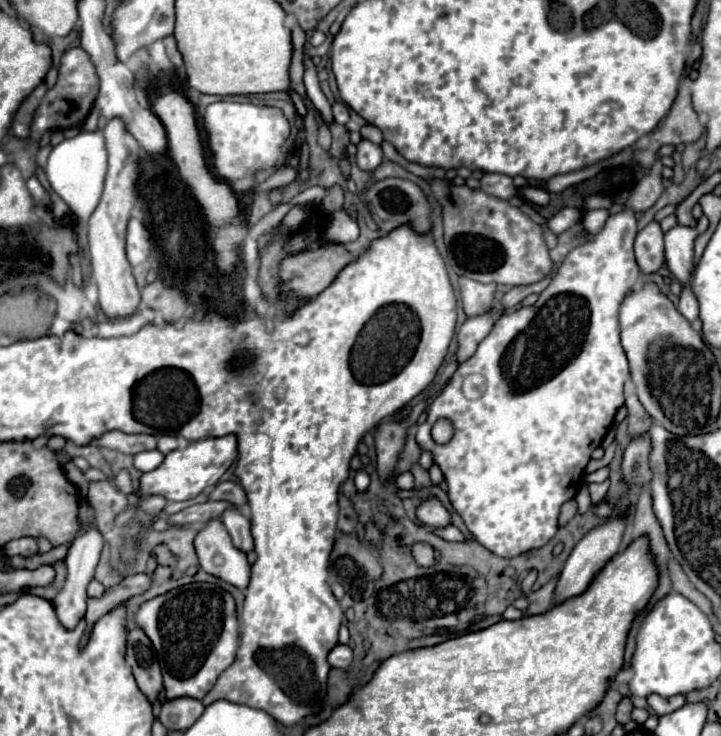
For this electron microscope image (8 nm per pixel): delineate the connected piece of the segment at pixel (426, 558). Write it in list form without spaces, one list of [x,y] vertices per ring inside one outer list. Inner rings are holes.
[[[416,543],[414,545],[414,559],[424,565],[424,567],[430,567],[434,565],[434,549],[426,543]]]

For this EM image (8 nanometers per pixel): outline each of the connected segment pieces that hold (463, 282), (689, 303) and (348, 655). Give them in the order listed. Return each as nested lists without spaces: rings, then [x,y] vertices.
[[[460,277],[458,287],[460,287],[460,295],[462,295],[462,305],[464,305],[464,311],[468,317],[480,315],[492,307],[496,283],[478,283],[474,279]]]
[[[684,287],[682,295],[680,295],[680,305],[678,305],[678,311],[688,319],[688,321],[694,321],[698,317],[698,301],[694,297],[694,293]]]
[[[334,645],[328,653],[328,663],[338,669],[346,669],[352,663],[352,649],[348,645]]]

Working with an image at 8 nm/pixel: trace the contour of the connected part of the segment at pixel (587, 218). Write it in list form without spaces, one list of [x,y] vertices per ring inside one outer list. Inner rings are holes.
[[[594,209],[594,211],[586,211],[586,213],[584,213],[584,219],[582,219],[582,225],[586,227],[586,231],[588,231],[590,235],[596,235],[596,233],[604,227],[608,215],[610,215],[608,209]]]

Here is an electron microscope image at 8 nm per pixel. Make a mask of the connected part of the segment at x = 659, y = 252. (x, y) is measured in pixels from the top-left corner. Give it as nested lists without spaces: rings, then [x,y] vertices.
[[[650,221],[636,235],[634,251],[636,251],[636,261],[644,273],[658,271],[664,265],[664,233],[658,221]]]

